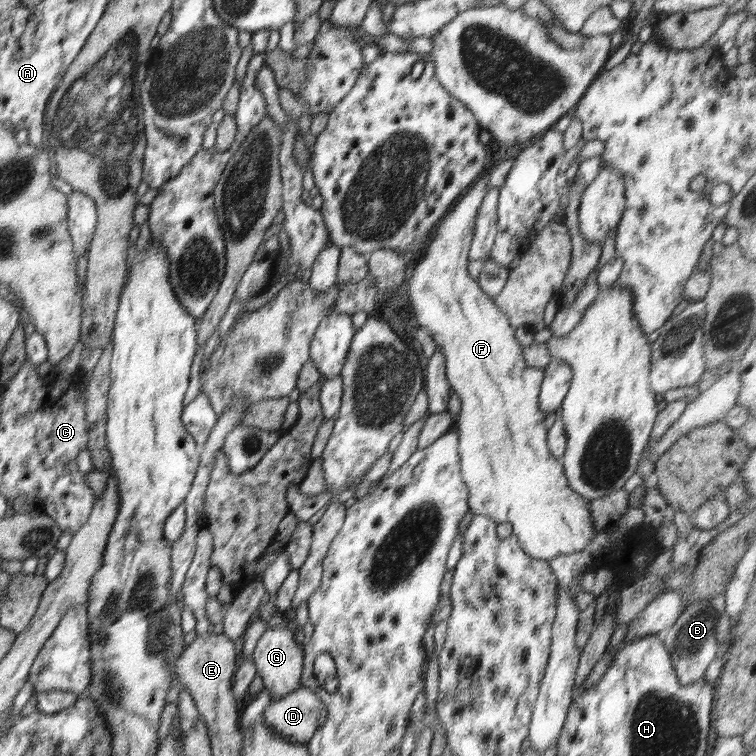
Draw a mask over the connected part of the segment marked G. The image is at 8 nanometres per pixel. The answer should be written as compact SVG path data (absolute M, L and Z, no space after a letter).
M278 624L269 628L258 640L250 660L256 665L257 675L262 678L272 700L278 700L301 686L303 671L303 646L296 644L293 632Z

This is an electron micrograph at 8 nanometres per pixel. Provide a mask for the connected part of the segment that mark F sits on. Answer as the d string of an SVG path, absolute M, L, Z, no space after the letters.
M497 152L488 171L474 181L444 214L444 220L437 225L434 234L430 234L421 254L409 267L406 296L417 325L428 330L441 348L447 368L447 381L454 395L461 400L461 411L455 417L454 425L459 432L460 470L469 488L470 511L474 515L486 516L496 524L510 523L512 535L520 541L522 550L534 559L549 562L562 554L582 552L594 539L595 529L590 516L589 500L569 488L564 476L563 461L548 448L545 412L539 407L539 390L545 368L526 366L521 355L524 347L514 337L515 328L510 326L506 313L494 305L494 299L482 292L476 280L469 277L469 248L478 209L488 192L489 174L503 162Z

